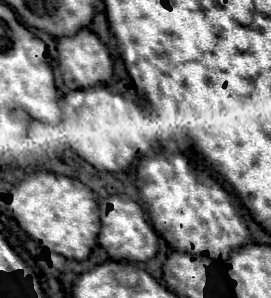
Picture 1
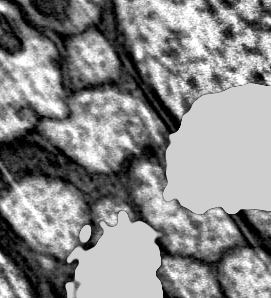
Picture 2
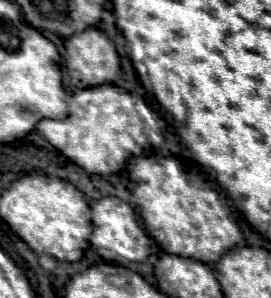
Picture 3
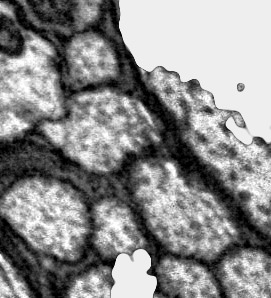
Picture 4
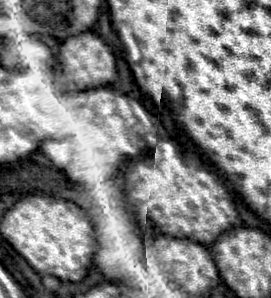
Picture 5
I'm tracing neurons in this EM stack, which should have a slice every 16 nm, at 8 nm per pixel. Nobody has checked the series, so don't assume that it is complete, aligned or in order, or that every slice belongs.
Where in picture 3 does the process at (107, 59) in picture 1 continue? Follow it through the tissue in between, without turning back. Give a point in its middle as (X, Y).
(91, 60)

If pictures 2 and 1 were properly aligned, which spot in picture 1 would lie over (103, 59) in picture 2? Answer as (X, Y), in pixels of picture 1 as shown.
(95, 61)

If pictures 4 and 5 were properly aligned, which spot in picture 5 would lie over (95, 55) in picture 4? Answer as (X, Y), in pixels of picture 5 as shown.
(92, 57)

